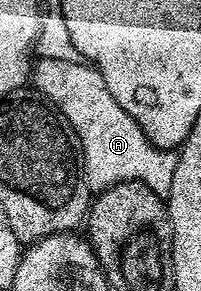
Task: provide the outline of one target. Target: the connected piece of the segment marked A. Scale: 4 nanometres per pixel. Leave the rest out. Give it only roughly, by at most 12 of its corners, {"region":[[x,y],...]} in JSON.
{"region":[[39,58],[31,85],[62,111],[88,189],[140,182],[166,198],[158,149],[95,66]]}

